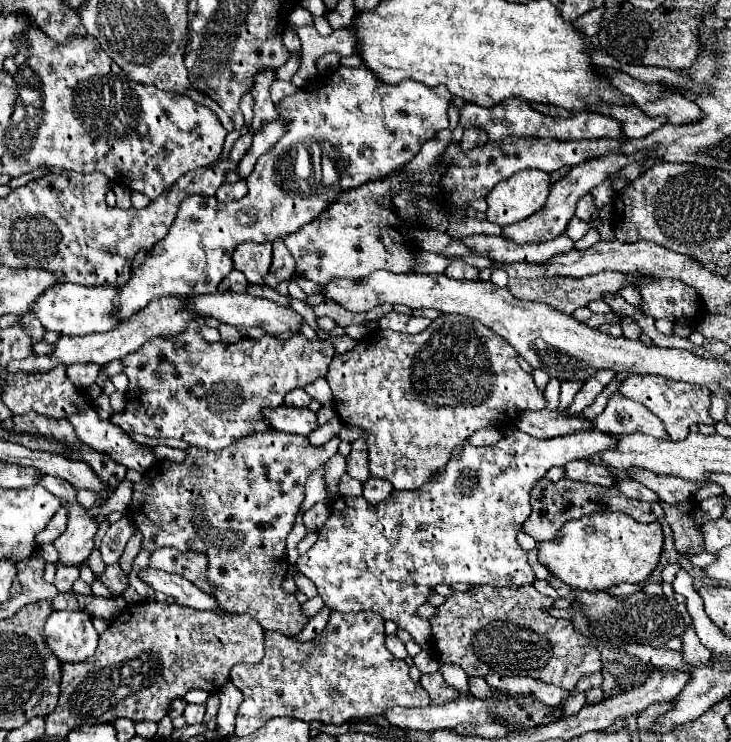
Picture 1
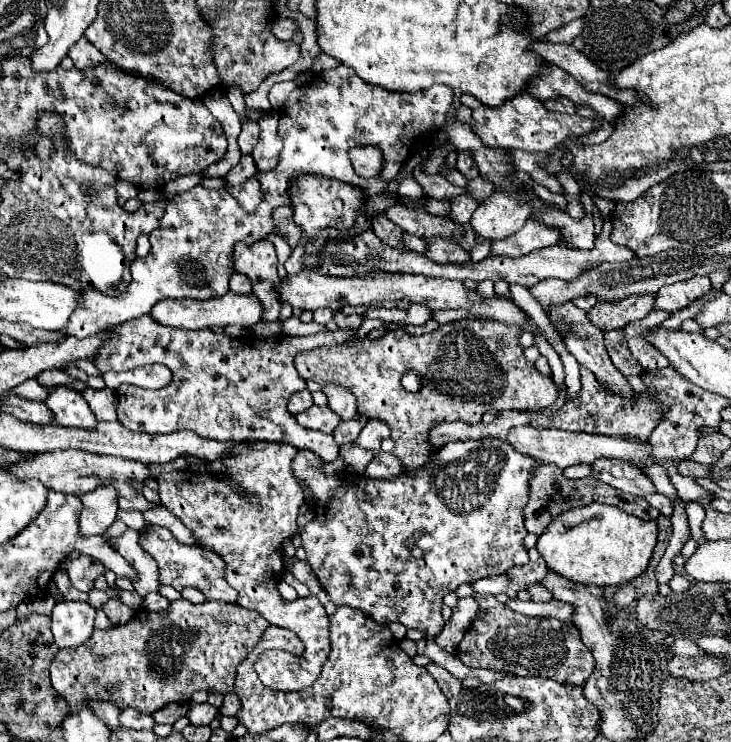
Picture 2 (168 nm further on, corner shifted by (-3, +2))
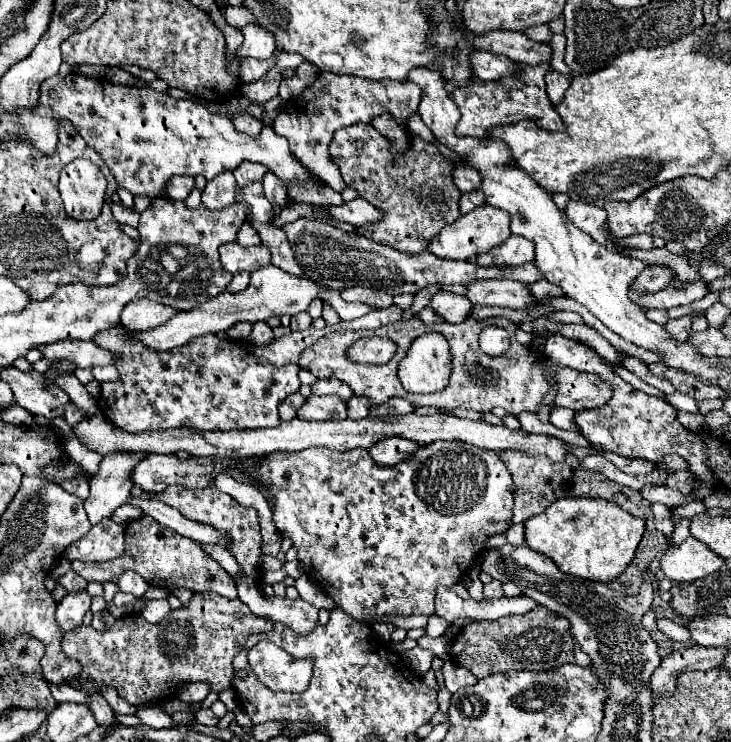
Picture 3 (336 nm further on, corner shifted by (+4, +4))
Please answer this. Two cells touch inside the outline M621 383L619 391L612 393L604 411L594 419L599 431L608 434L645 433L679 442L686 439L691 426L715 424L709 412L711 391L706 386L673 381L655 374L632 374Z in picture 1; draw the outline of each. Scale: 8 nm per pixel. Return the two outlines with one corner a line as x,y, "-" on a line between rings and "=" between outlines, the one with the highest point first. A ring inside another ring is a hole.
632,374
624,381
621,381
619,392
624,397
633,399
647,407
651,413
654,413
664,425
664,430
670,441
679,442
686,439
691,426
713,425
714,418
710,415
710,394
708,387
686,383
682,381
673,381
655,374
636,375
=
615,391
608,399
604,411
594,419
604,433
645,433
651,437
669,439
660,419
647,407

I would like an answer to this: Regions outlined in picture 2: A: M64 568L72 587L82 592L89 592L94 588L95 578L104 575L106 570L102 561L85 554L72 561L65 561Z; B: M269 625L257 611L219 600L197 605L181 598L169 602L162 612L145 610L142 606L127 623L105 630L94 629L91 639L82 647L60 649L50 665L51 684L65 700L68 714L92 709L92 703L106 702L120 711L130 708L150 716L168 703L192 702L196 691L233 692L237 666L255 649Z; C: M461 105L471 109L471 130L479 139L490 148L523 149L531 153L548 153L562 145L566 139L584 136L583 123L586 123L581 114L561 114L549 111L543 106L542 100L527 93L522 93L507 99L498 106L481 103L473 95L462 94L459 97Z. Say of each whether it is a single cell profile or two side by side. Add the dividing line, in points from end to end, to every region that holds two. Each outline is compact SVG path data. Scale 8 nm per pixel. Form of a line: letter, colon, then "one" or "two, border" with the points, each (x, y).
A: one
B: one
C: one

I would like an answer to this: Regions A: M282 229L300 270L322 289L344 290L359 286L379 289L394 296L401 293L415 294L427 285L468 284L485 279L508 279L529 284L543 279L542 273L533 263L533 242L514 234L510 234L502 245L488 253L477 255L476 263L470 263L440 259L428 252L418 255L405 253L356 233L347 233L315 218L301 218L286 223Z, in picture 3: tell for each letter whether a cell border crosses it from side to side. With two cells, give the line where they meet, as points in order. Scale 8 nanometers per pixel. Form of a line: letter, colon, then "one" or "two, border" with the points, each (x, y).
A: two, border (476, 262), (478, 265), (485, 267), (493, 265), (495, 267), (515, 267), (532, 262)

